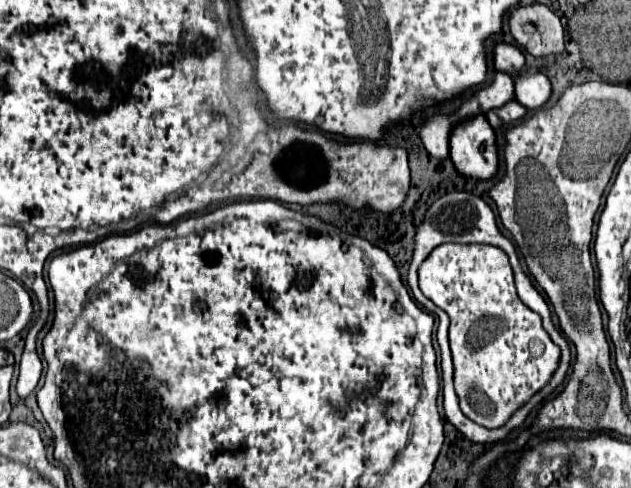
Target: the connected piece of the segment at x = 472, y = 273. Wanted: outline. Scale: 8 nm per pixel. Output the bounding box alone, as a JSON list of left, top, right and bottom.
[419,244,561,428]

